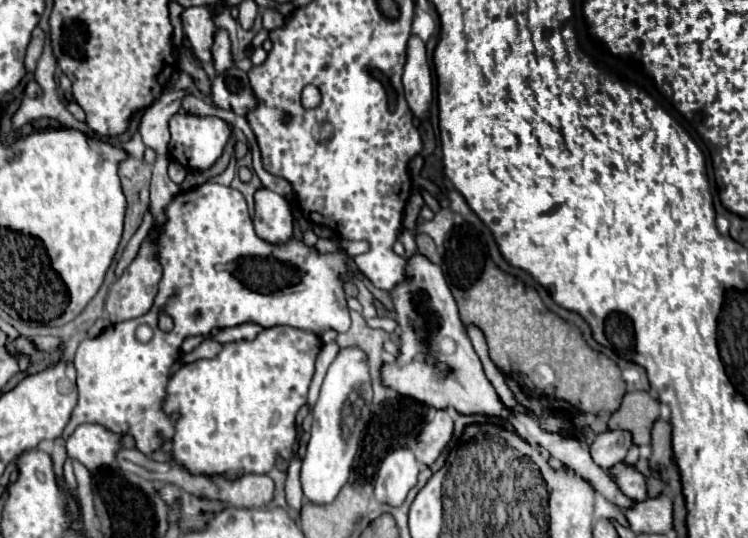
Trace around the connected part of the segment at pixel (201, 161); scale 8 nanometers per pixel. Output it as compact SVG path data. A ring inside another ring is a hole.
M174 115L170 119L170 133L172 133L172 139L168 143L168 157L178 161L184 169L206 171L222 155L224 145L228 143L228 137L230 137L230 127L228 127L226 121L222 121L218 117Z

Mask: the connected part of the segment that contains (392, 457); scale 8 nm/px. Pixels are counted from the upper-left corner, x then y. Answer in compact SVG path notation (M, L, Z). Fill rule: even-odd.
M400 447L388 453L378 469L374 497L382 503L398 507L406 499L406 493L416 485L418 473L420 467L410 449Z

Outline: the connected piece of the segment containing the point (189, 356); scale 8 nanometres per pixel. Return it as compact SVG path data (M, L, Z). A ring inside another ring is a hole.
M206 339L206 341L202 341L194 351L182 353L180 361L182 361L182 363L192 363L192 361L198 361L198 359L212 359L212 357L216 357L216 355L220 353L220 349L222 349L222 345L220 345L218 341Z

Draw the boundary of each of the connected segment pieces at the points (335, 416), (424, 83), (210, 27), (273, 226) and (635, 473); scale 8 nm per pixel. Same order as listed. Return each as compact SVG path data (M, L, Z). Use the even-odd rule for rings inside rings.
M342 347L324 377L320 397L314 405L312 433L306 457L302 461L300 481L304 497L310 503L332 503L342 485L348 481L360 433L370 419L368 401L372 401L372 377L368 357L360 347Z
M410 35L410 41L406 45L402 85L412 113L416 117L426 117L432 101L432 75L426 61L426 47L418 35Z
M188 7L182 11L180 19L182 19L184 35L192 43L198 59L212 61L210 47L214 41L216 25L214 25L214 19L212 19L212 13L208 11L208 7Z
M266 187L256 189L254 201L254 229L258 237L268 243L286 243L294 235L294 219L288 201Z
M616 463L608 471L608 475L618 485L618 489L626 497L630 497L632 501L644 501L646 499L646 477L634 465Z

